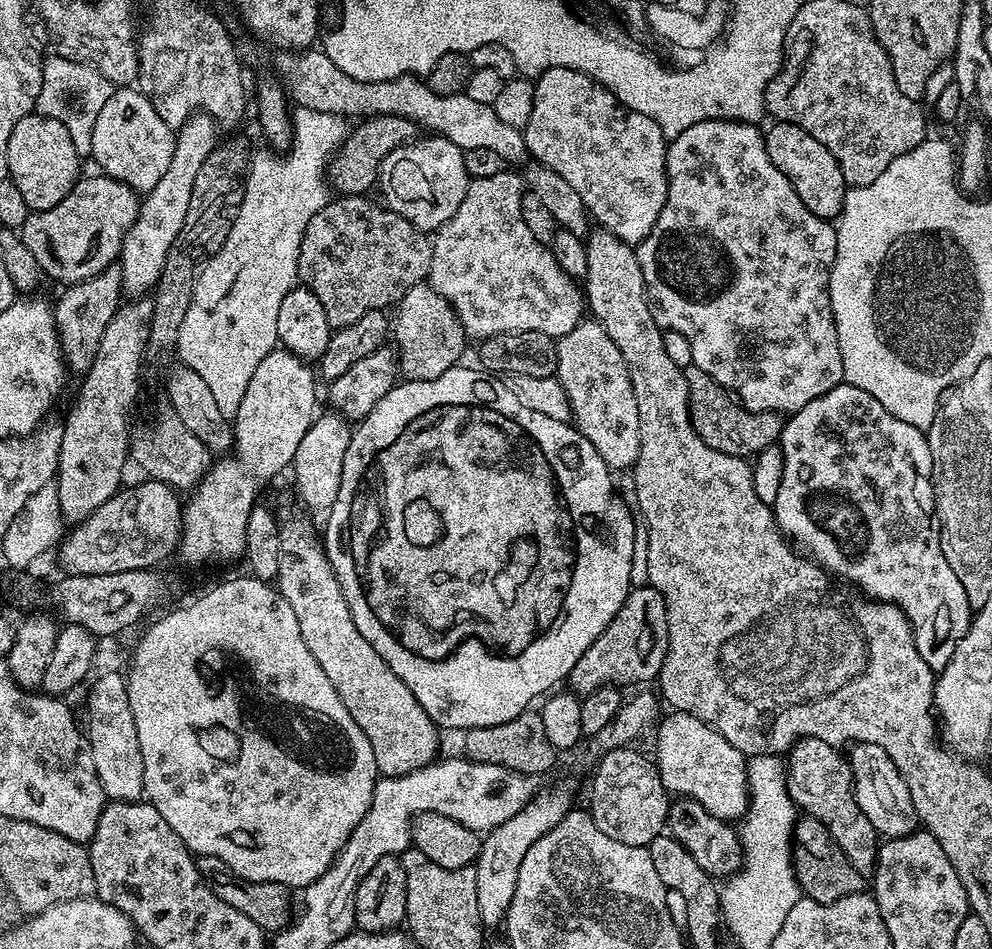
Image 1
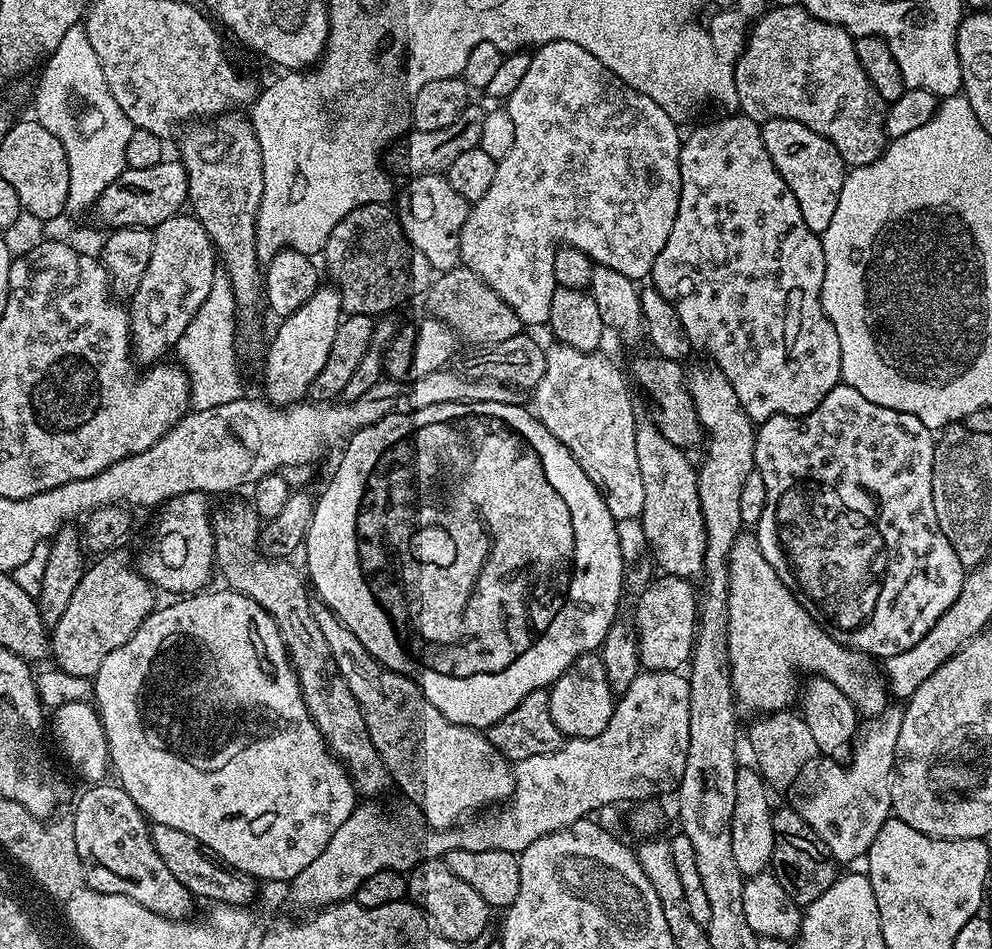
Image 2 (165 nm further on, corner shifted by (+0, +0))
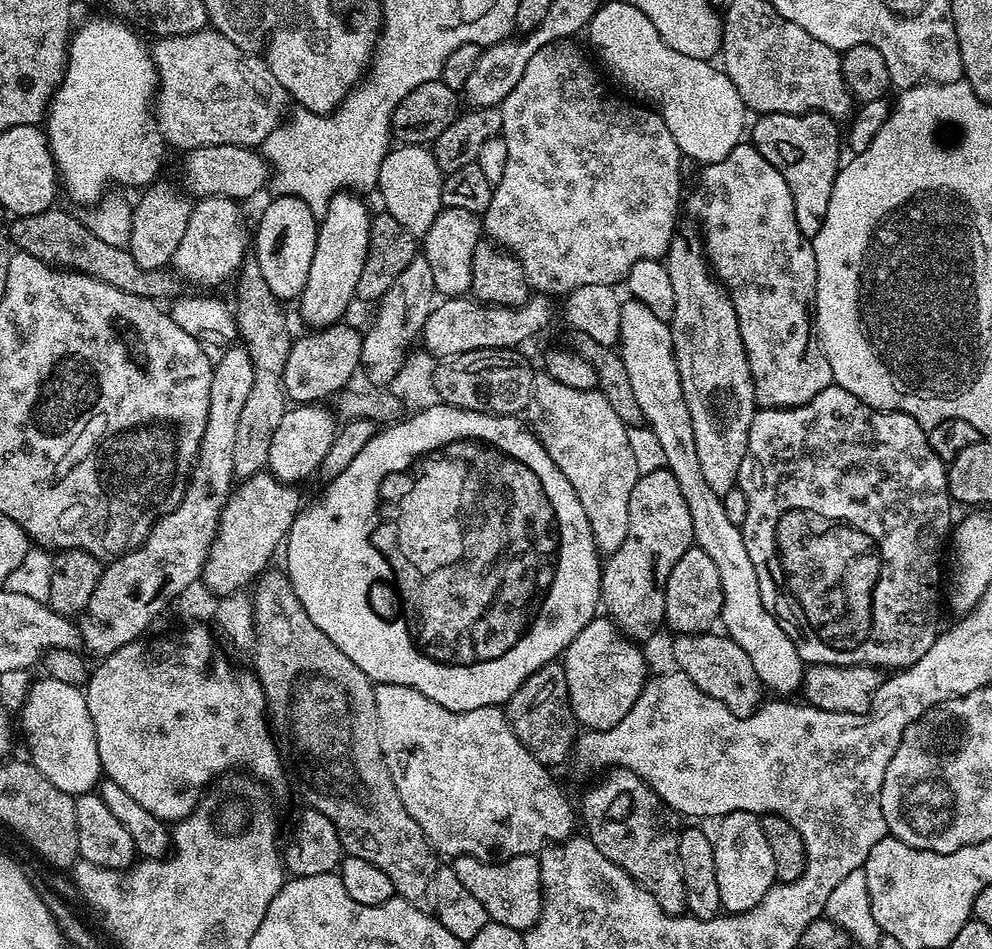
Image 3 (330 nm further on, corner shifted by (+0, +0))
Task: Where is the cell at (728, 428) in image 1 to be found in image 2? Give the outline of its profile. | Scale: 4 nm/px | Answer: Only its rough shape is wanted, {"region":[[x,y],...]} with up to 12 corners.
{"region":[[648,354],[631,379],[674,446],[705,439],[685,365]]}

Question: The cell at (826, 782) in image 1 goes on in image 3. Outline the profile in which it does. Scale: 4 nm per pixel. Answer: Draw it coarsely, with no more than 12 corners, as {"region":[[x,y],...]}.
{"region":[[709,630],[677,635],[673,665],[730,714],[765,699],[745,650]]}

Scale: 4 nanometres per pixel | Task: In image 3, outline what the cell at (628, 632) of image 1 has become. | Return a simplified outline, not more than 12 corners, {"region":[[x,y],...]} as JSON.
{"region":[[690,547],[666,578],[665,625],[709,631],[722,583],[705,550]]}

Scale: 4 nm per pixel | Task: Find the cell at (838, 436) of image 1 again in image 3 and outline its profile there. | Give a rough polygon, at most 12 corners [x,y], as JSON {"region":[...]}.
{"region":[[760,408],[747,553],[805,665],[909,668],[954,527],[910,414]]}

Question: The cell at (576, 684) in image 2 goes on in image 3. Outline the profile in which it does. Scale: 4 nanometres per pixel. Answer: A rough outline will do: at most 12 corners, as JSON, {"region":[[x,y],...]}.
{"region":[[604,614],[562,657],[581,729],[618,726],[650,678]]}

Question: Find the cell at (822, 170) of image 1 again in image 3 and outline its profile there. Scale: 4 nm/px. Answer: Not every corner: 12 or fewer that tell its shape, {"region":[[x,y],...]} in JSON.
{"region":[[765,112],[750,143],[786,178],[798,230],[822,230],[842,167],[824,112]]}

